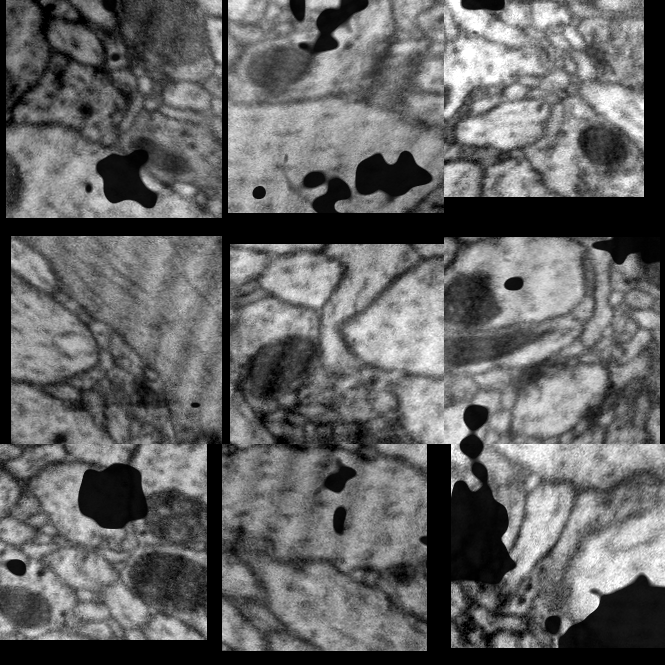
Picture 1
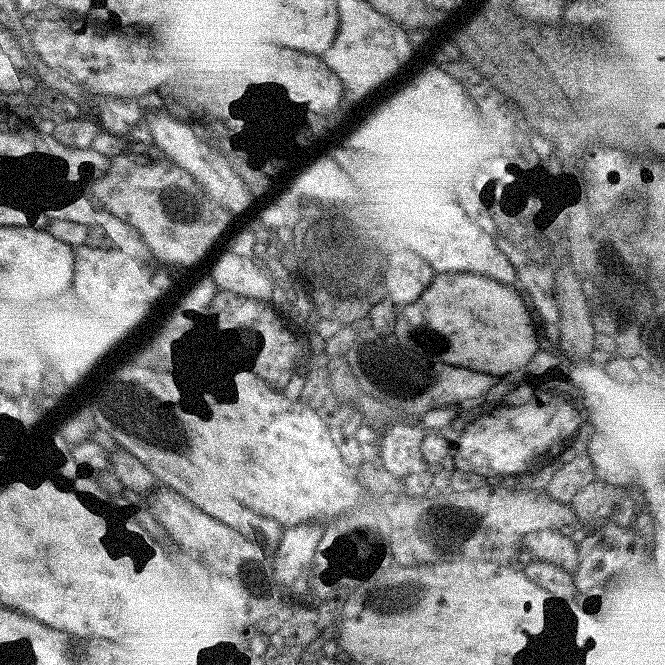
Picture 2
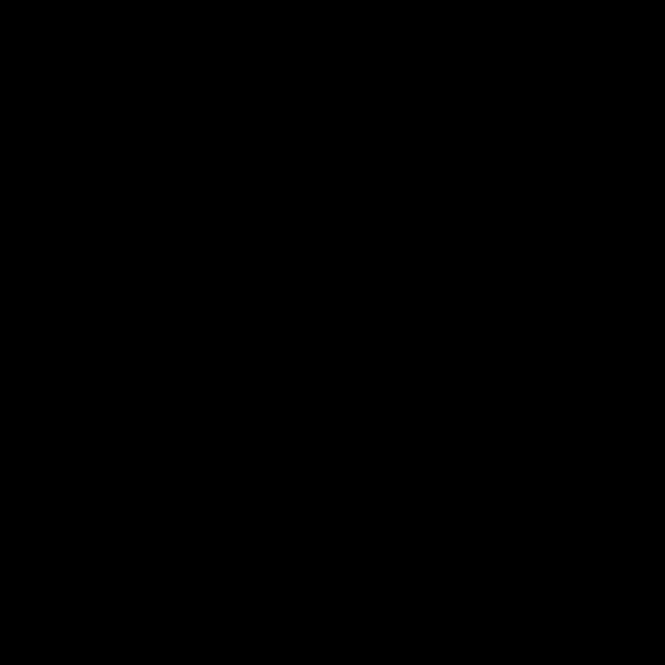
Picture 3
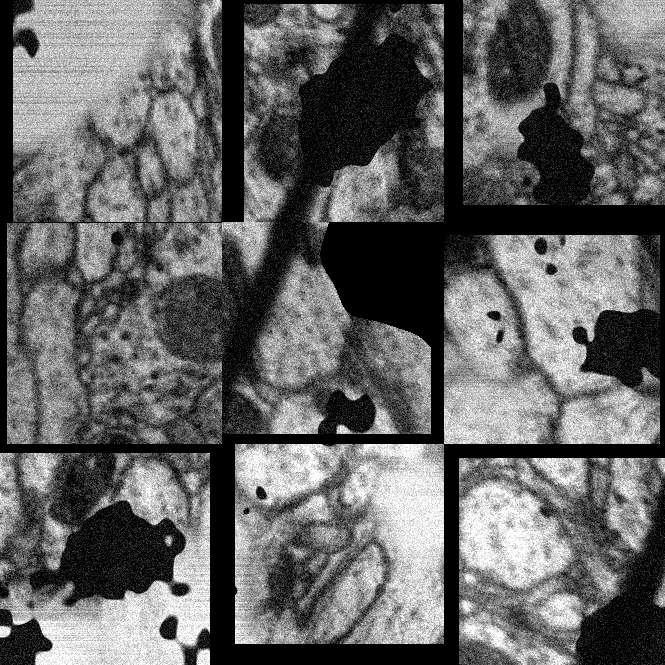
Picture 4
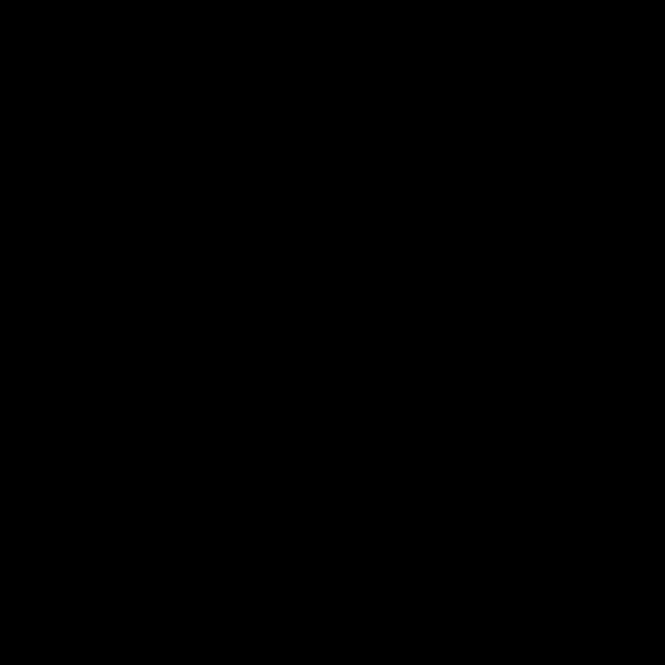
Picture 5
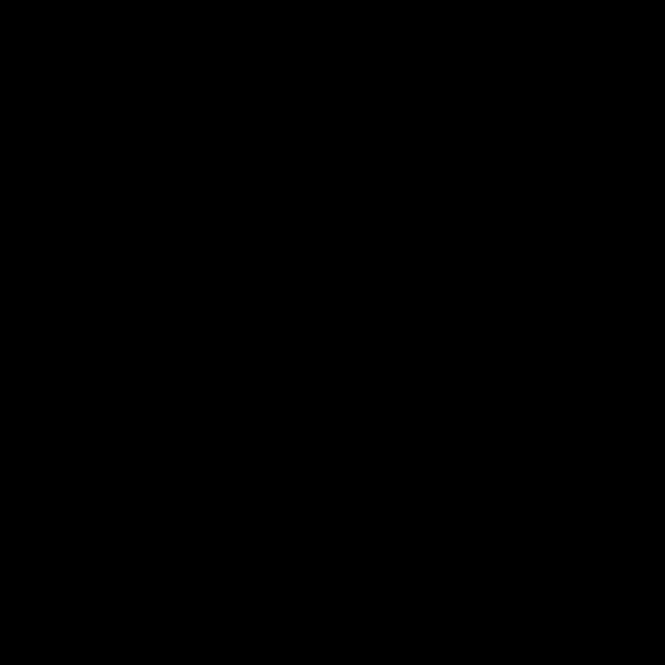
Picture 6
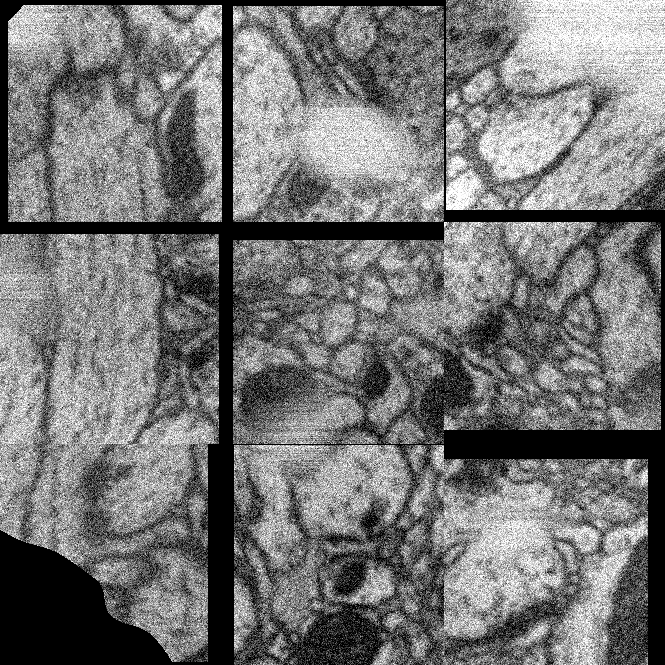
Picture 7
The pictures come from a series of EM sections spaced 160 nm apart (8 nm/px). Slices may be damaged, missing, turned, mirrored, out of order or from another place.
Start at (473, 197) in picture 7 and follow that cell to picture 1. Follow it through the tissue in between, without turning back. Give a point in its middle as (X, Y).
(79, 41)

